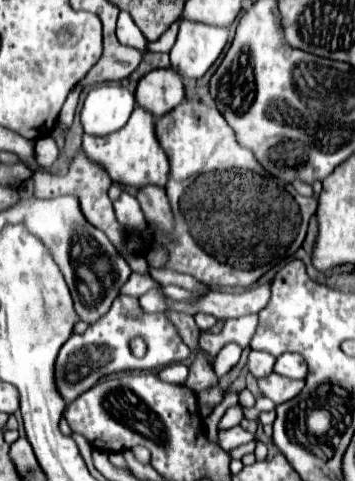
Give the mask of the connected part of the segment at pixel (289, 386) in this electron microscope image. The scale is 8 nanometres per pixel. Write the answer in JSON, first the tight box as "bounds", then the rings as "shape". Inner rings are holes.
{"bounds":[259,374,305,404],"shape":[[[269,374],[265,378],[259,380],[259,388],[261,392],[271,398],[275,404],[283,404],[291,398],[295,398],[305,386],[305,380],[291,380],[291,378],[283,378],[279,374]]]}

